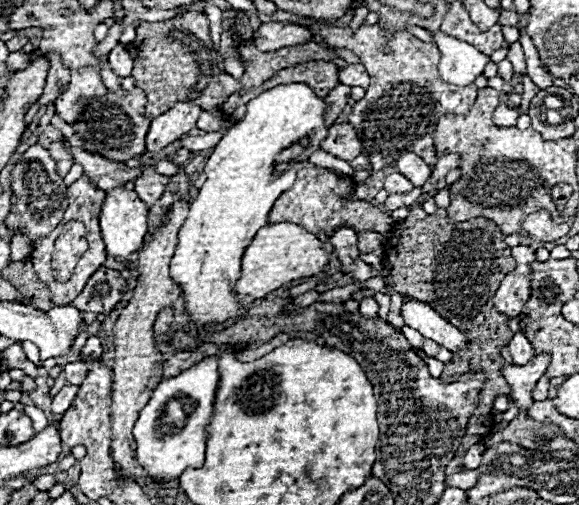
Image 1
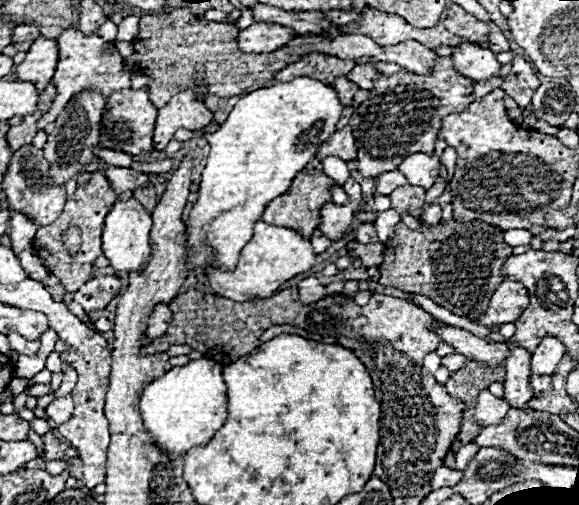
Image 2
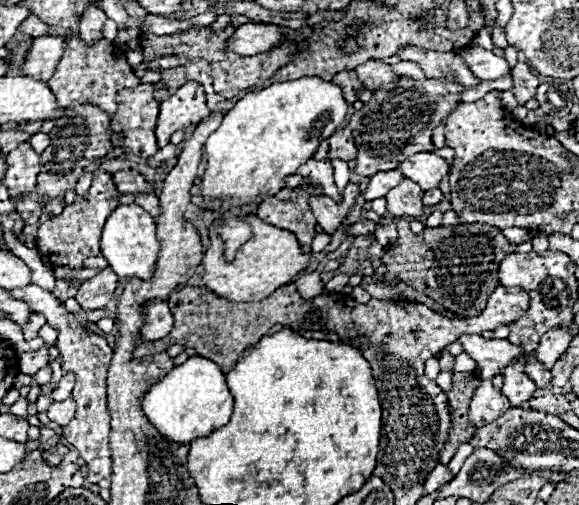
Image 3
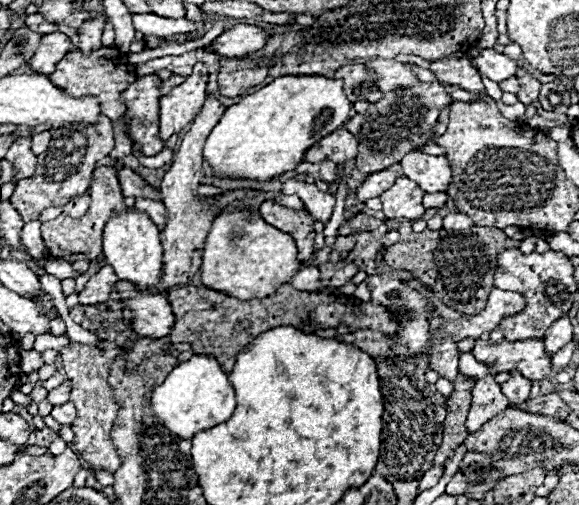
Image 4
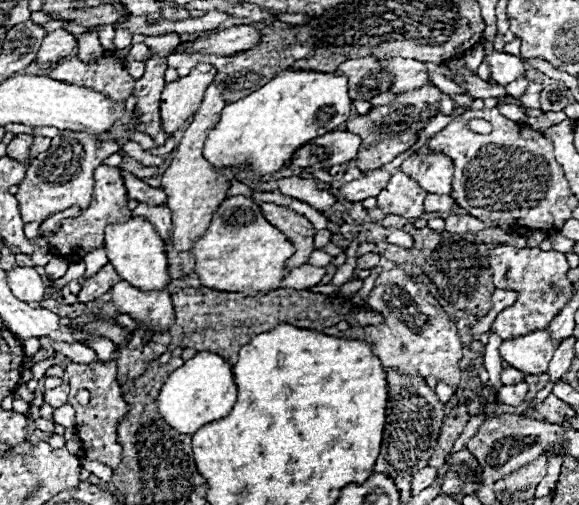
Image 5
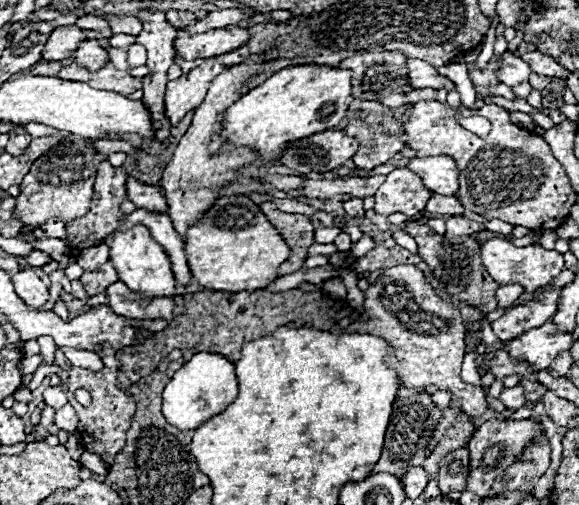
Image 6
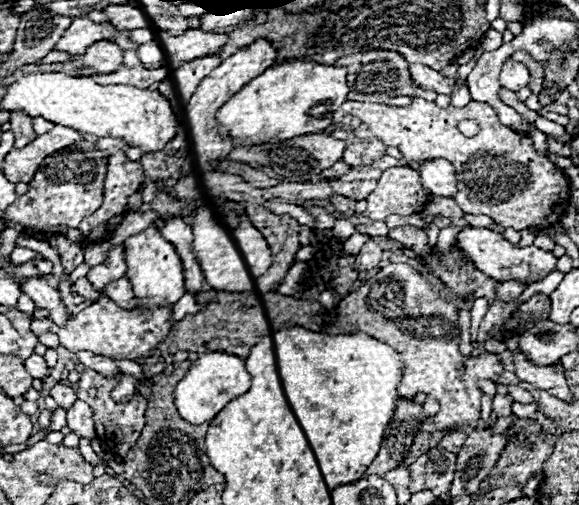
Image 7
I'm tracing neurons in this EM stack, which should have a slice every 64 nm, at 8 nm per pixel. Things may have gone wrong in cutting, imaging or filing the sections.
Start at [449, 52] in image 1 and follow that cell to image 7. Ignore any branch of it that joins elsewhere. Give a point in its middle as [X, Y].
[515, 75]

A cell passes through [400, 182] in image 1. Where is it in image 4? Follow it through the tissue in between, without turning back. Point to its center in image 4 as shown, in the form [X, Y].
[376, 185]

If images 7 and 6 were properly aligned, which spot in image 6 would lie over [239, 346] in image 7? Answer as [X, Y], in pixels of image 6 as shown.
[231, 349]

